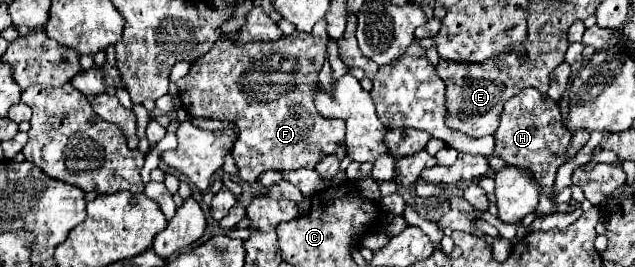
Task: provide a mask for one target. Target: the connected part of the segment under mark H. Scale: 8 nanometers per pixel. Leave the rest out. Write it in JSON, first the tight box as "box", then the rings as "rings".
{"box":[494,87,572,189],"rings":[[[526,87],[516,97],[504,103],[504,111],[500,115],[500,125],[496,129],[496,149],[494,155],[504,159],[510,165],[528,167],[534,177],[540,181],[544,189],[554,185],[554,175],[558,165],[564,163],[564,153],[568,153],[568,145],[572,141],[572,133],[564,129],[558,103],[550,97],[544,97],[538,89]]]}

